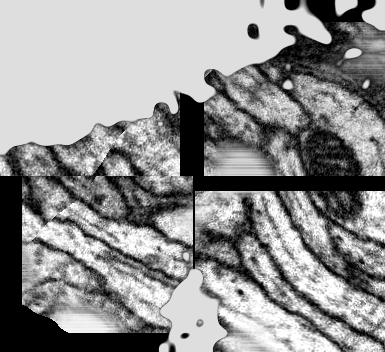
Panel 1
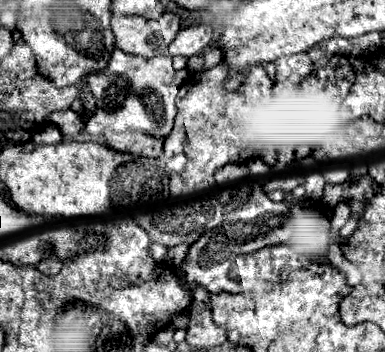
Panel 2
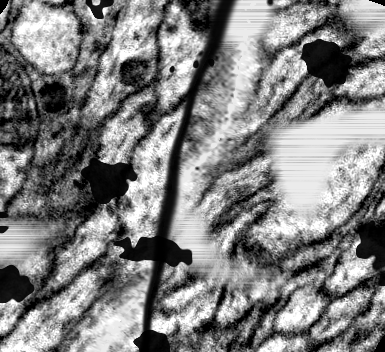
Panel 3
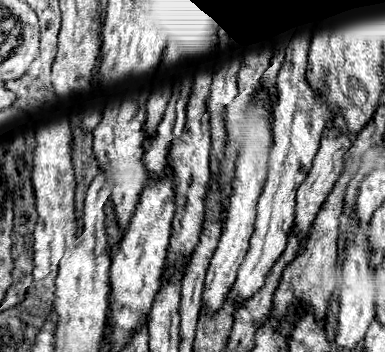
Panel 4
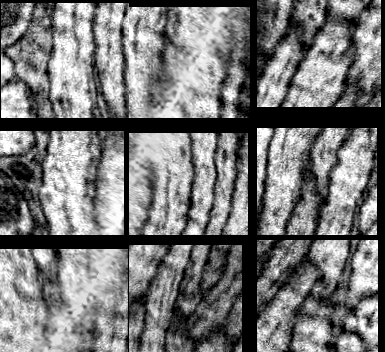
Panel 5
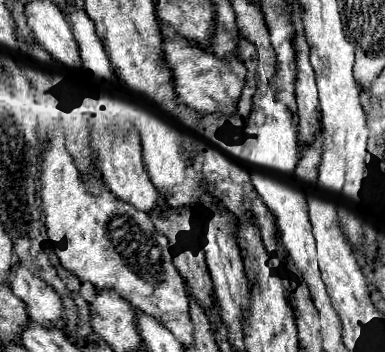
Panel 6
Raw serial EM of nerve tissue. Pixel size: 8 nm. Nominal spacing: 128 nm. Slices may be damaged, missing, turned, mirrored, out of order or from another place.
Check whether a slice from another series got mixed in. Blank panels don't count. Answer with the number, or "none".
2

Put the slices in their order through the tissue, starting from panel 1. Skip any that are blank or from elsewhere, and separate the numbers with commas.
1, 6, 3, 4, 5

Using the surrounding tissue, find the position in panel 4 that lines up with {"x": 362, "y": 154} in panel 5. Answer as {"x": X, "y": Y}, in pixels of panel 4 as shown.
{"x": 375, "y": 127}

